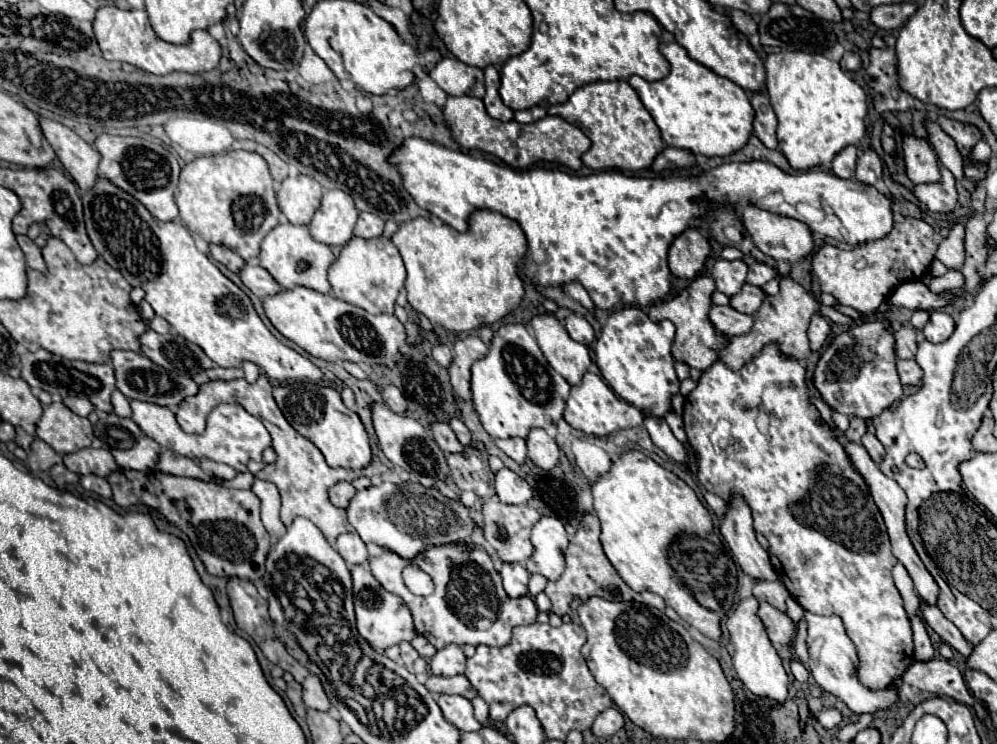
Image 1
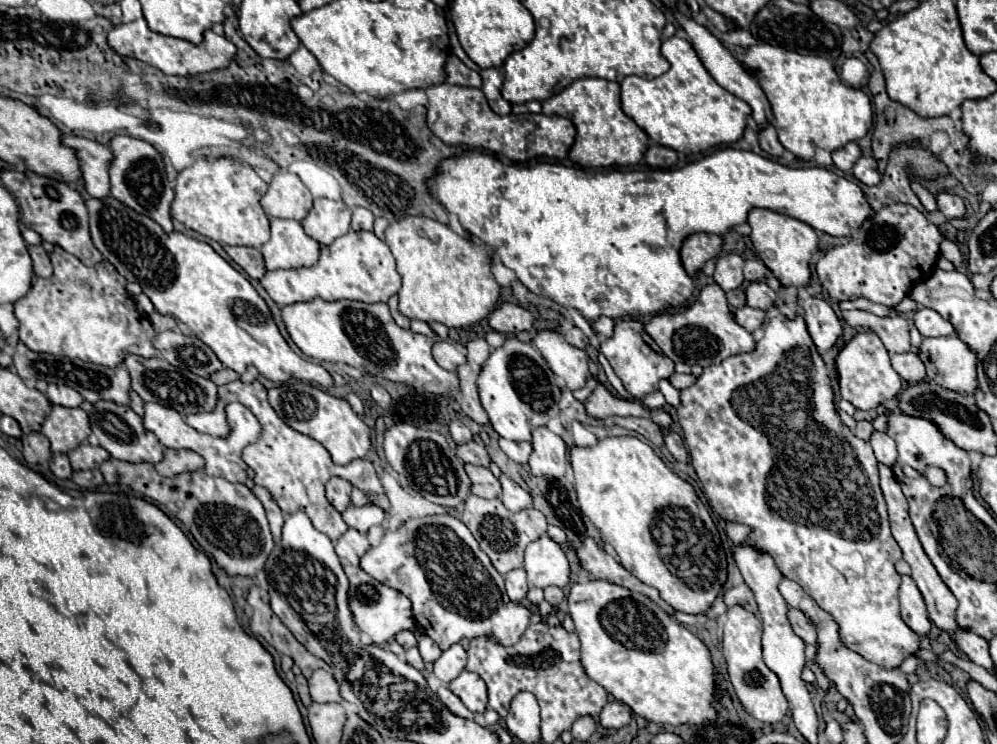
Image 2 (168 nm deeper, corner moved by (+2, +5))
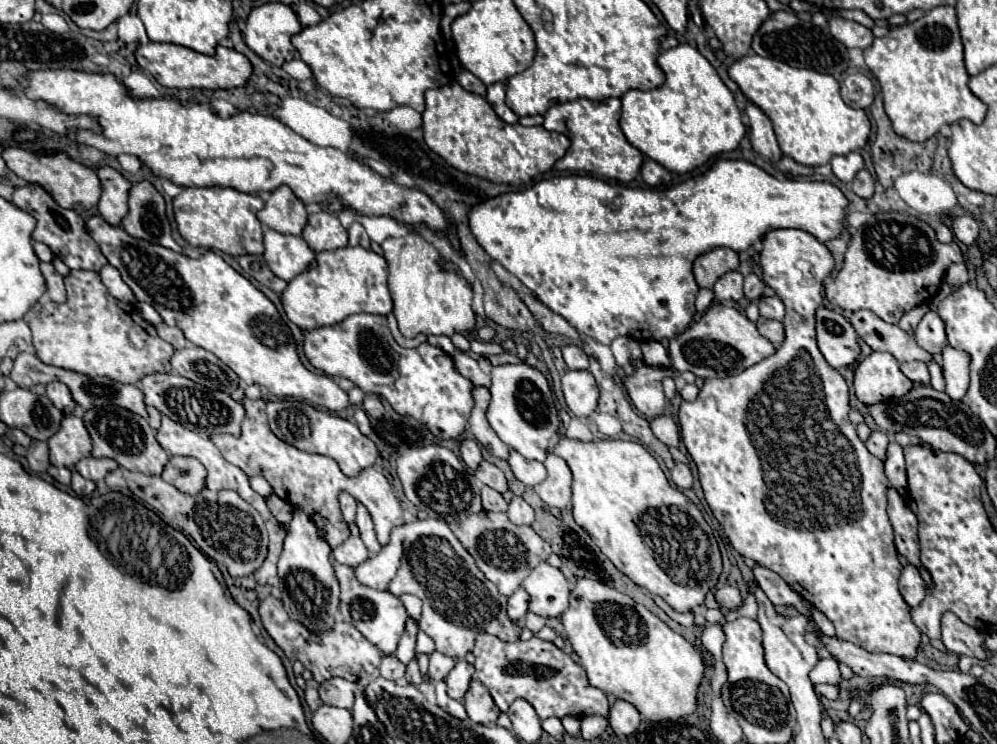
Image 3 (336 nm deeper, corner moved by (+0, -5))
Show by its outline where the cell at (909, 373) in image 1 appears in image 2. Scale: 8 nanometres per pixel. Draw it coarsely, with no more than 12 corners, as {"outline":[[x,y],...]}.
{"outline":[[915,353],[891,355],[893,369],[915,385],[925,365]]}

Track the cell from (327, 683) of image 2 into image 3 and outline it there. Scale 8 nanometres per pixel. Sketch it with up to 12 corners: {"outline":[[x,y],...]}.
{"outline":[[331,677],[319,685],[325,705],[351,709],[353,683]]}

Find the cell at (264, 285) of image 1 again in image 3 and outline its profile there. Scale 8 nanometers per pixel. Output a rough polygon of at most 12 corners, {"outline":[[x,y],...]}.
{"outline":[[319,253],[281,303],[301,329],[393,309],[387,261]]}

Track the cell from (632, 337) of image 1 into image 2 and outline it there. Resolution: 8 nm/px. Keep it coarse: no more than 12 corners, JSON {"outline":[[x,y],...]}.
{"outline":[[617,321],[601,353],[637,399],[675,373],[639,321]]}

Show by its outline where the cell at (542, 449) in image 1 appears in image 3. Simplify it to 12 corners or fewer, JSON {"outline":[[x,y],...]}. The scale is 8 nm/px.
{"outline":[[547,451],[547,479],[535,493],[555,509],[571,507],[571,471]]}

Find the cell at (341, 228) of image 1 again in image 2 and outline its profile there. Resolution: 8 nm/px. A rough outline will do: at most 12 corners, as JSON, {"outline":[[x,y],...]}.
{"outline":[[315,199],[301,221],[319,245],[349,231],[345,203]]}

